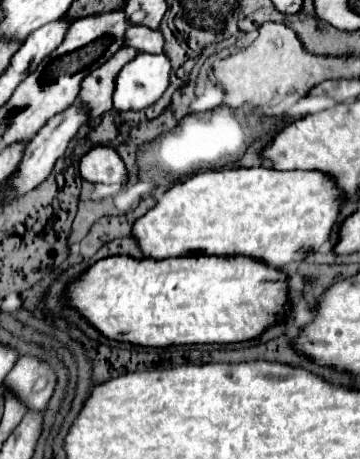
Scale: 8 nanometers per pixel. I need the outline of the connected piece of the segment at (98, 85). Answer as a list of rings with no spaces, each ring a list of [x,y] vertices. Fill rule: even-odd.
[[[123,47],[123,49],[119,49],[119,53],[115,53],[115,57],[111,57],[107,63],[103,63],[99,69],[91,71],[83,79],[83,85],[79,91],[79,101],[83,101],[83,105],[87,105],[87,109],[91,109],[89,119],[101,117],[109,109],[113,109],[111,97],[113,97],[113,89],[115,89],[115,77],[123,69],[123,65],[129,63],[135,55],[137,55],[135,49]]]

